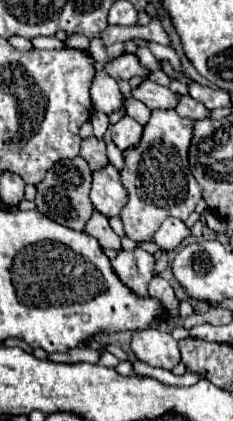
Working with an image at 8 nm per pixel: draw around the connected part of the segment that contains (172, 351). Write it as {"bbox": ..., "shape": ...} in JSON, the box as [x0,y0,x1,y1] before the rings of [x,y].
{"bbox":[131,328,181,370],"shape":[[[157,328],[139,330],[131,340],[131,348],[137,358],[149,366],[171,370],[181,362],[179,342],[169,332],[161,332]]]}

